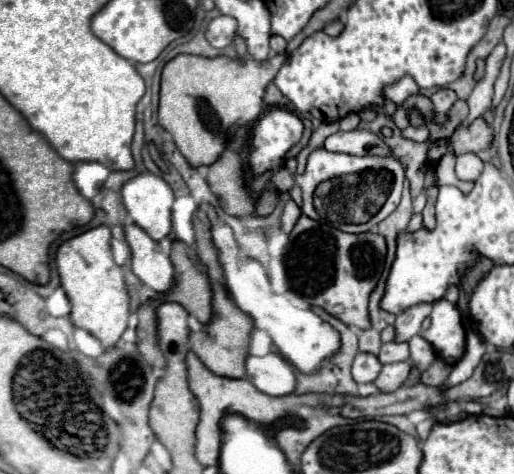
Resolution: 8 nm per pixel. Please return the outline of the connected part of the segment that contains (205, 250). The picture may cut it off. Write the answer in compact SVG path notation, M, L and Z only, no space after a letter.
M196 210L194 224L196 224L196 252L202 264L208 268L208 278L212 286L212 320L202 326L202 336L198 336L198 332L190 332L190 348L214 374L228 378L244 378L244 360L248 356L248 338L252 330L252 320L232 304L226 292L226 282L222 276L220 262L216 258L216 250L210 238L210 224L204 210Z

